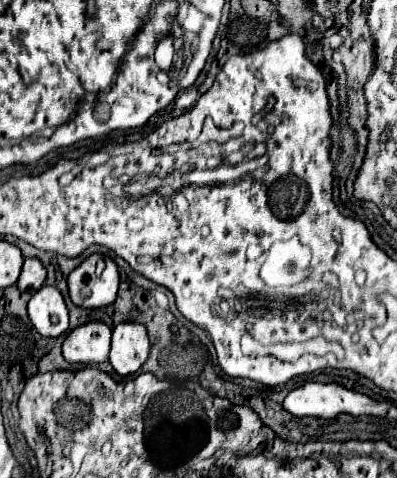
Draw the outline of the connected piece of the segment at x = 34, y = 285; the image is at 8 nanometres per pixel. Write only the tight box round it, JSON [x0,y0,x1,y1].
[16,258,46,294]

